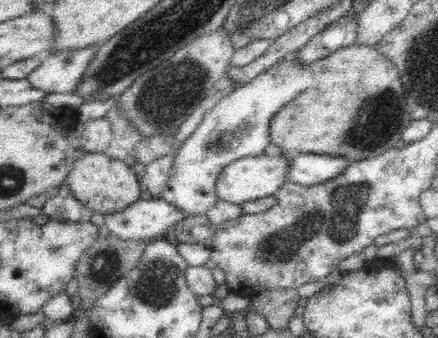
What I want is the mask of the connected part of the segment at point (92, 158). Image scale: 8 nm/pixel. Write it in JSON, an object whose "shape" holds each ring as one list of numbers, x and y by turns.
{"shape":[[82,153,78,155,78,158,73,162,71,170,66,174,66,178,62,183,62,187,68,186,70,193,76,197,78,202,82,203,85,207,98,212,102,215,118,212,130,206,133,202,136,202,140,198,140,188,138,187,138,180,136,174,124,163,124,161,116,160,106,156,106,153]]}

